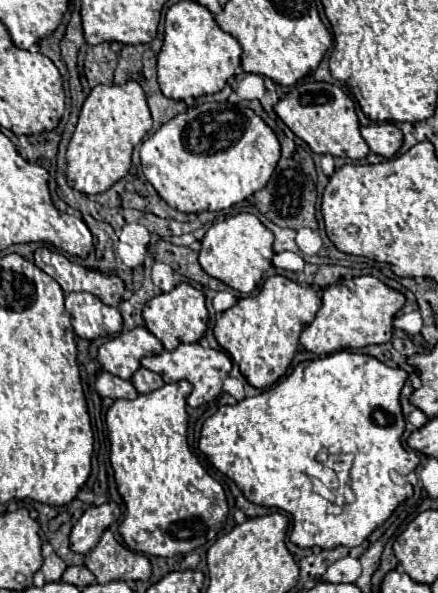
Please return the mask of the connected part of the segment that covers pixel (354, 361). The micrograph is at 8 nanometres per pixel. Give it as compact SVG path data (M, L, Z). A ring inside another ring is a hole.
M338 351L338 353L330 353L326 357L318 357L318 359L312 359L312 361L304 361L304 363L298 363L290 375L286 375L280 383L276 383L274 387L262 391L260 395L256 397L246 397L242 401L238 401L236 405L224 405L220 407L212 417L208 417L202 425L202 431L200 431L200 441L198 441L198 447L200 451L208 457L208 461L220 469L224 475L228 475L236 485L238 489L244 493L244 497L256 505L264 505L264 507L276 507L276 509L282 509L286 513L292 515L292 533L290 533L290 541L298 547L322 547L322 549L332 549L332 547L338 547L338 545L344 545L344 547L356 547L360 545L376 527L380 527L390 515L392 511L408 497L412 497L412 483L408 481L408 475L416 469L418 465L418 455L414 451L406 451L404 445L402 445L402 433L404 433L404 415L402 415L402 409L400 409L400 389L406 381L408 373L404 369L392 369L384 363L380 363L378 359L370 357L370 355L360 355L360 353L348 353L348 351ZM320 447L326 449L328 453L354 453L354 503L346 503L344 505L344 511L340 515L328 515L326 513L326 501L318 499L318 493L312 491L312 481L310 477L316 477L320 479L326 487L332 489L330 483L336 481L336 475L332 469L326 469L316 457L320 453Z

